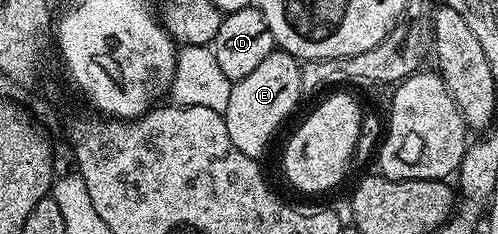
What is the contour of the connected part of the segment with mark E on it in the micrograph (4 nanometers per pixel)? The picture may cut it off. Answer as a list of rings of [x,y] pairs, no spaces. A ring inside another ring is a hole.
[[[281,50],[270,52],[268,58],[248,74],[248,78],[231,83],[224,115],[232,146],[236,146],[240,154],[248,154],[248,158],[261,161],[274,131],[293,114],[298,95],[303,95],[303,92],[302,64],[298,57]]]

